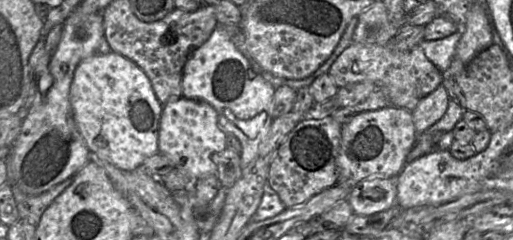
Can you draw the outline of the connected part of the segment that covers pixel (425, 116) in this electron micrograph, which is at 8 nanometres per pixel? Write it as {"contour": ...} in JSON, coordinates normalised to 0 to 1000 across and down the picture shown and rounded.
{"contour":[[[862,350],[819,417],[803,463],[807,525],[815,558],[827,554],[865,483],[875,417],[871,375]]]}

